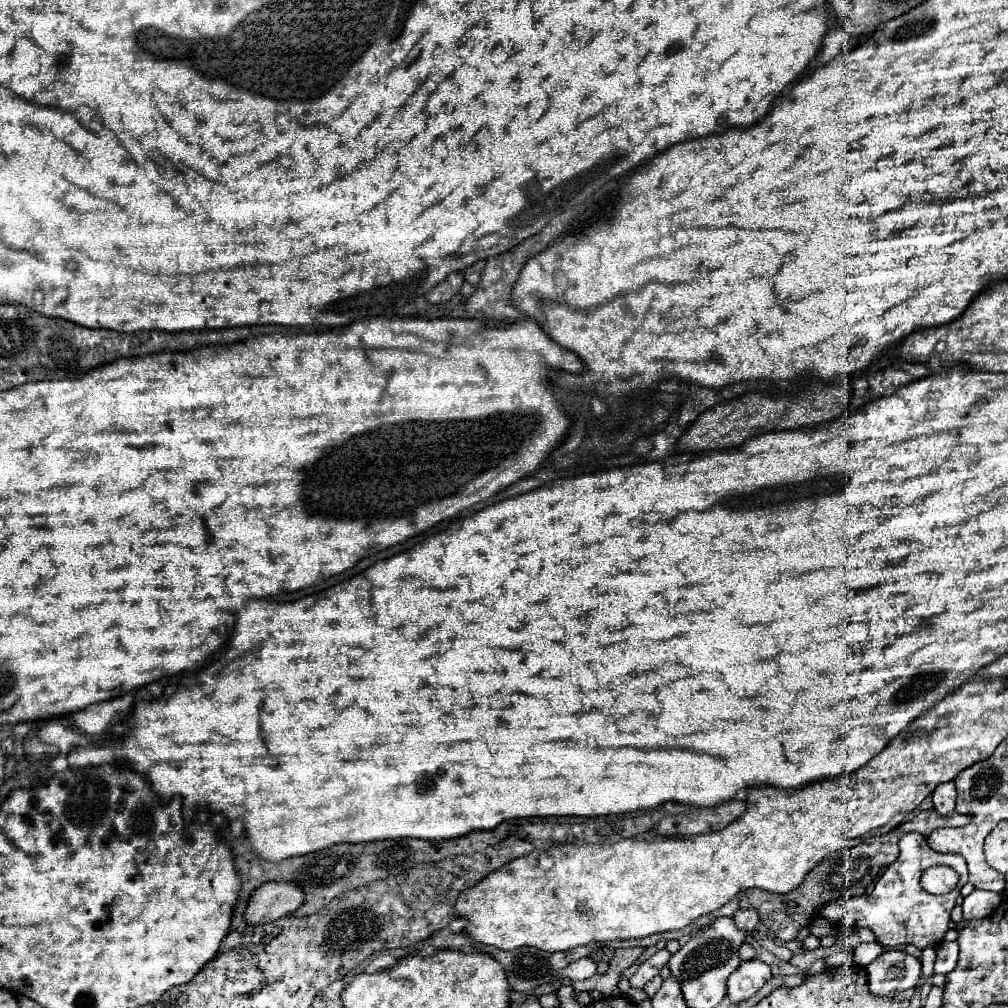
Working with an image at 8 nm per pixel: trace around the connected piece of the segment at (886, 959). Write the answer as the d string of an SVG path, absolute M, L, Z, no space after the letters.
M887 950L867 966L867 984L875 996L897 996L915 988L919 978L921 962L903 950Z

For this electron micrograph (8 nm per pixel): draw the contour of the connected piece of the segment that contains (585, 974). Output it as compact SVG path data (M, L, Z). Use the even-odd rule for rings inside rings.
M587 956L587 958L581 958L581 960L569 964L569 966L565 968L565 972L561 972L561 976L557 976L557 978L567 976L567 978L571 978L571 980L587 980L587 978L591 978L595 972L597 972L597 962Z

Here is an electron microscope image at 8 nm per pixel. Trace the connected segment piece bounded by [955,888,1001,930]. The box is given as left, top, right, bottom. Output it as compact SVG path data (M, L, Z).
M973 890L965 900L963 900L963 920L957 922L957 930L963 930L969 920L979 920L987 918L997 906L1001 904L1001 896L987 892L987 890Z

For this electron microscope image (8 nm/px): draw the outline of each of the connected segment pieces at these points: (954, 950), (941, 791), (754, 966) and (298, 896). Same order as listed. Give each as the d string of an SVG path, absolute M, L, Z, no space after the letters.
M941 942L937 946L937 960L935 960L935 974L949 974L957 966L959 944L957 942Z
M945 782L945 784L939 784L939 788L933 792L933 804L935 804L935 810L939 814L951 814L955 810L955 784L953 782Z
M761 960L743 962L727 980L727 996L733 1004L753 998L771 978L771 968Z
M267 882L261 884L249 898L243 912L245 924L265 924L289 916L303 902L303 892L295 884Z

